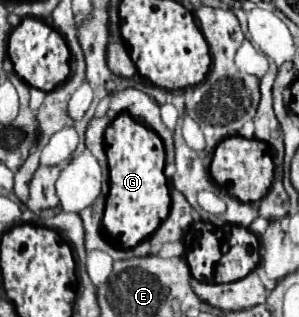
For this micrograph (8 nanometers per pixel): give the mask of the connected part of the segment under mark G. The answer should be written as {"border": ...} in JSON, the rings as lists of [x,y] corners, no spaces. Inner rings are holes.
{"border":[[[122,112],[108,126],[104,148],[110,164],[110,194],[102,222],[106,232],[118,240],[122,248],[132,248],[150,238],[170,212],[170,190],[164,176],[164,144],[154,130],[136,122],[128,112]]]}

